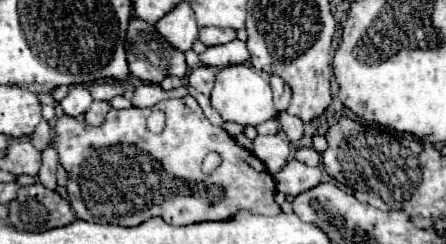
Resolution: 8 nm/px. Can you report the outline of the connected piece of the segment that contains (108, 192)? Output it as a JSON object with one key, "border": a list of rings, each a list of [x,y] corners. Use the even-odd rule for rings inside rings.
{"border":[[[193,96],[185,98],[167,98],[161,100],[157,110],[163,110],[167,114],[167,126],[161,134],[151,134],[145,128],[145,120],[151,112],[151,108],[129,108],[129,110],[109,110],[105,122],[97,128],[87,126],[83,118],[73,118],[67,114],[61,114],[53,128],[55,128],[55,140],[53,146],[59,154],[59,160],[63,168],[69,174],[67,190],[69,190],[69,202],[71,208],[77,212],[77,216],[85,222],[99,222],[99,224],[117,224],[117,226],[139,226],[145,220],[153,216],[161,216],[167,224],[173,226],[187,226],[197,222],[225,222],[231,220],[239,210],[249,210],[253,214],[281,214],[281,208],[275,204],[275,180],[255,158],[249,150],[241,148],[233,136],[229,136],[223,128],[213,126],[197,100]],[[125,144],[133,146],[135,150],[125,150]],[[209,152],[221,154],[223,162],[213,170],[213,174],[201,172],[201,162]],[[203,186],[221,186],[223,192],[203,192]]]}

